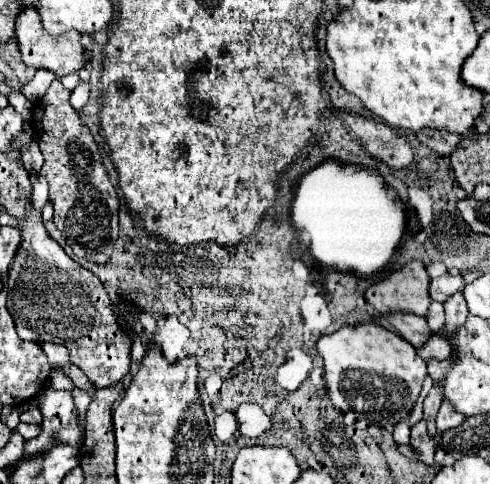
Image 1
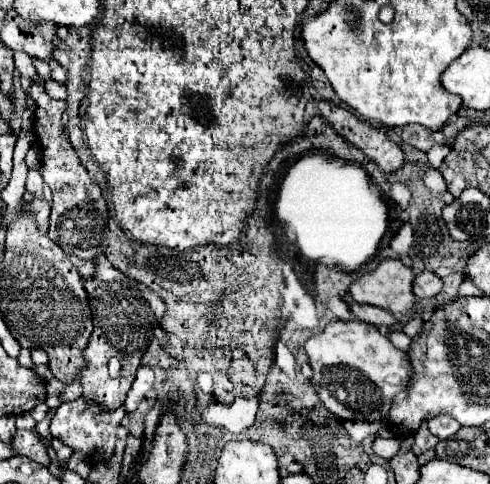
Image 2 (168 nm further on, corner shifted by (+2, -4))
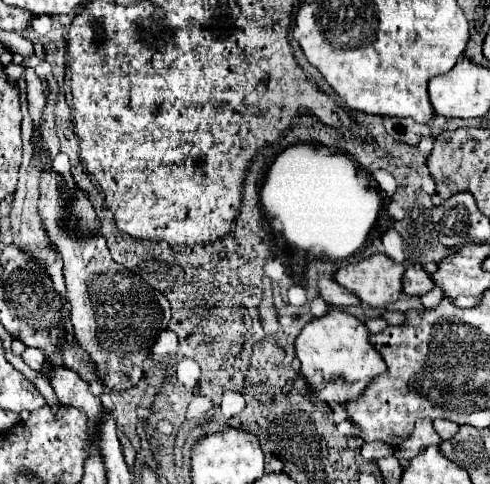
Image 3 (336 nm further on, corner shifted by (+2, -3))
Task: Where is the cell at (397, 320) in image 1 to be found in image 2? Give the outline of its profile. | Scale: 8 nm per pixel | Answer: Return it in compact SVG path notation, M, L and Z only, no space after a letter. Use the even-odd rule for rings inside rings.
M345 296L345 300L349 302L353 316L357 316L361 322L373 324L373 326L377 326L377 328L385 326L385 328L389 328L389 330L399 324L399 320L397 320L391 312L387 312L387 310L383 310L383 308L369 306L369 304L357 304L355 300L349 300L349 296Z

